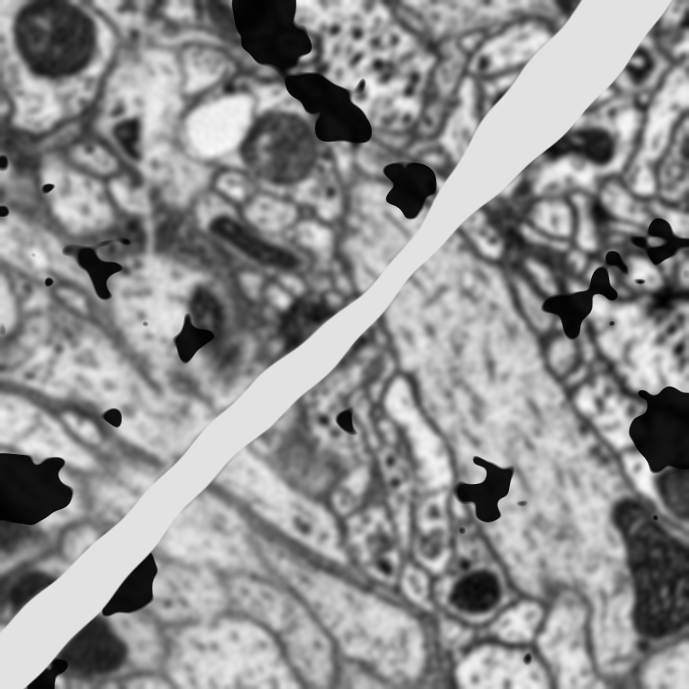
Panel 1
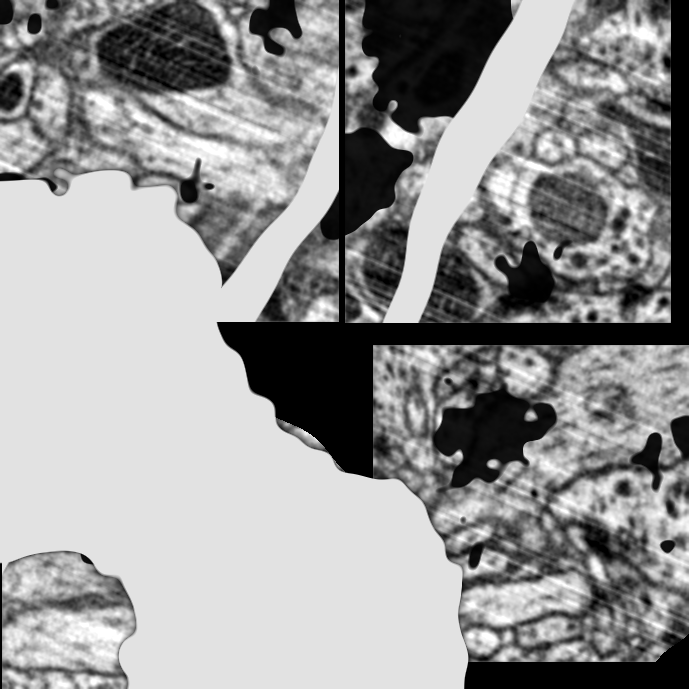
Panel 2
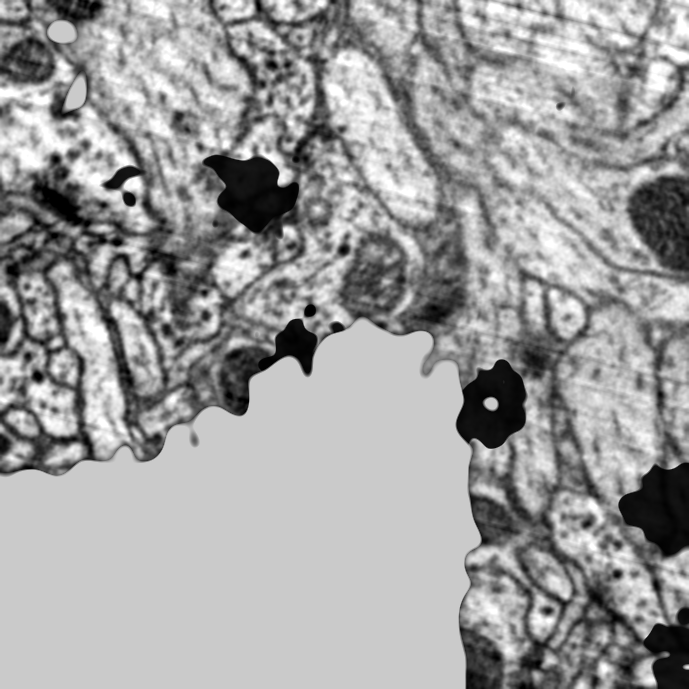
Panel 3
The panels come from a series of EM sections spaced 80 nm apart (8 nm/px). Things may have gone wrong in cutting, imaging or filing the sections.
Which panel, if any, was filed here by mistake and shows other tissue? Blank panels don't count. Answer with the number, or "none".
none

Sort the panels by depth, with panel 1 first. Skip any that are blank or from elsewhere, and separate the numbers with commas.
1, 2, 3

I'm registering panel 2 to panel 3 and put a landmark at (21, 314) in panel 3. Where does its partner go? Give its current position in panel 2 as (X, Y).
(555, 650)

